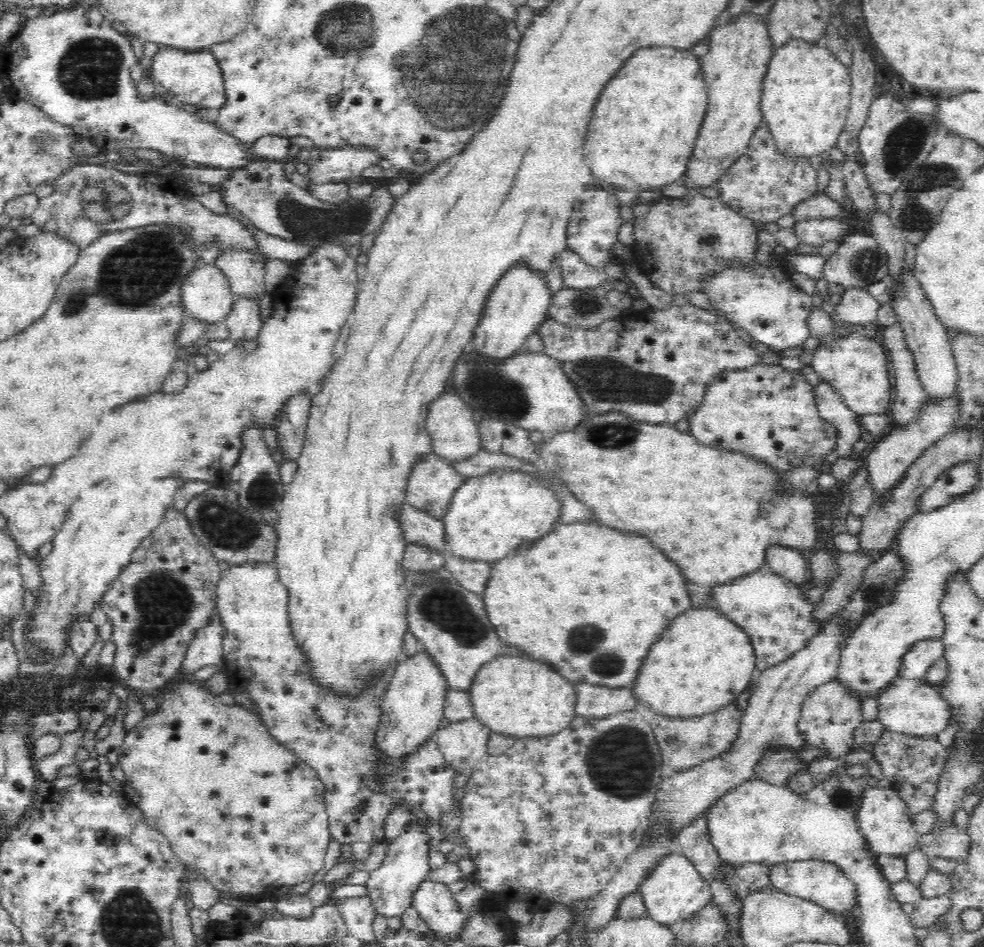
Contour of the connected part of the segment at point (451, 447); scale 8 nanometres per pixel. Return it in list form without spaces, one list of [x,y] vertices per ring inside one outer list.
[[[446,392],[436,398],[430,408],[426,418],[426,429],[430,431],[432,437],[432,452],[443,460],[456,462],[472,456],[481,449],[479,428],[474,422],[475,411],[468,406],[460,396]]]

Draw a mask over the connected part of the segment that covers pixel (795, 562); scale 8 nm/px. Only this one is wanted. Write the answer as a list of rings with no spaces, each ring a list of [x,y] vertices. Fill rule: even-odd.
[[[770,546],[766,550],[765,562],[776,576],[798,587],[807,585],[807,562],[798,550],[784,548],[783,546]]]

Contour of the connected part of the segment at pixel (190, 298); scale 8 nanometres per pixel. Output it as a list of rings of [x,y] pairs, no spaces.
[[[203,265],[198,268],[182,284],[181,294],[186,317],[210,325],[225,321],[227,316],[232,313],[235,300],[238,298],[230,289],[228,278],[215,265]]]

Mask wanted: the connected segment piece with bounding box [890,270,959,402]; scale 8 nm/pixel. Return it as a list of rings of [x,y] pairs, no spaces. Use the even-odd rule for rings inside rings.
[[[905,270],[901,277],[902,283],[893,291],[894,302],[890,309],[897,315],[896,322],[902,325],[908,347],[914,355],[915,367],[919,382],[931,402],[944,402],[950,398],[957,398],[959,386],[959,371],[951,349],[951,339],[948,331],[935,314],[932,304],[920,286],[919,280],[910,270]]]

